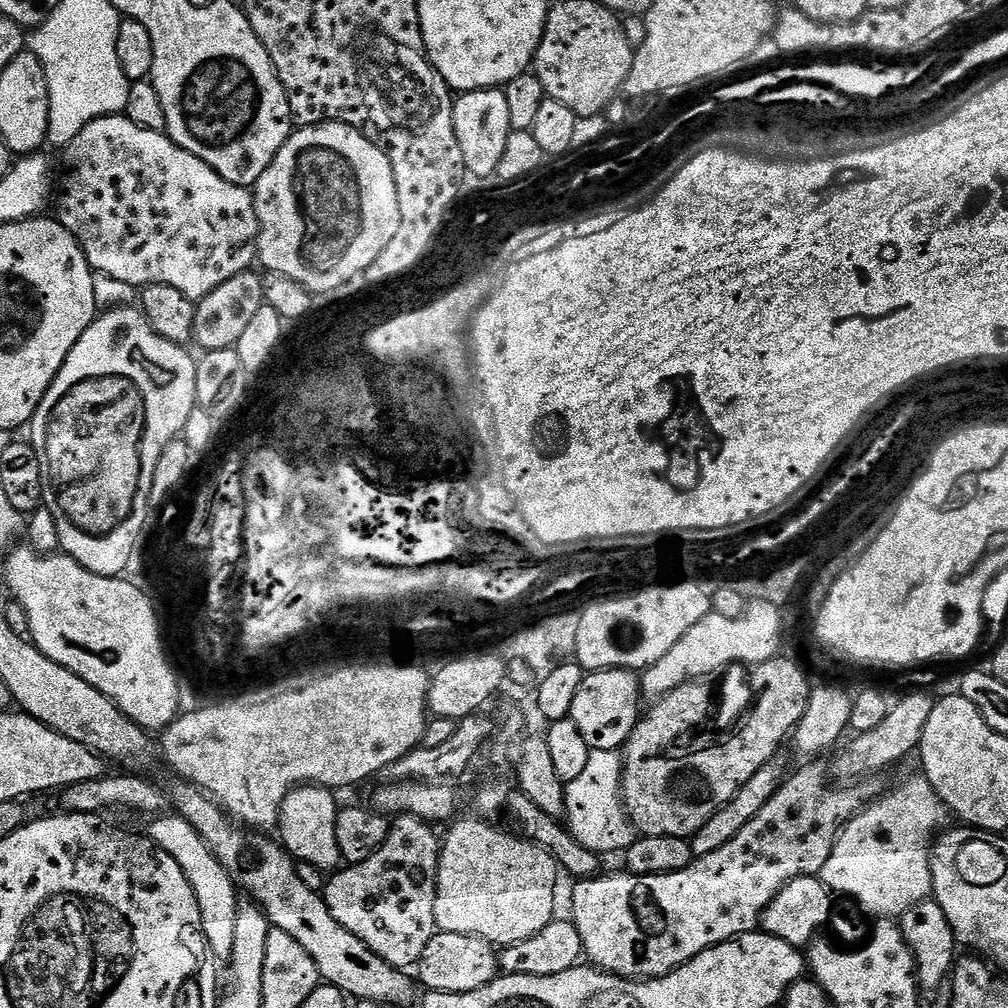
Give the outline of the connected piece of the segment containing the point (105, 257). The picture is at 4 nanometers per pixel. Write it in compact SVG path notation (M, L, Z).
M123 114L103 116L83 128L59 155L54 216L76 239L93 273L129 284L133 290L148 284L174 286L186 298L199 302L227 279L253 267L260 227L252 192L226 182L202 158L182 150L164 132L142 130Z

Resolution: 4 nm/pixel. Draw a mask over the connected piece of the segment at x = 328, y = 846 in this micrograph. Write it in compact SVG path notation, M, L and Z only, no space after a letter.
M301 786L292 789L280 806L280 822L278 825L279 843L293 860L301 864L309 864L328 874L341 867L338 850L338 834L336 833L336 814L338 803L331 791L319 786Z

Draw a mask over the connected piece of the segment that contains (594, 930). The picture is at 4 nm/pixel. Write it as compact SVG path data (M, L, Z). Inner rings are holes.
M808 762L805 764L808 765L805 768L798 769L792 777L789 775L779 785L779 788L770 800L762 806L762 810L759 810L758 814L754 815L754 818L746 822L734 834L734 838L730 838L725 845L715 849L713 853L695 857L692 864L686 866L686 870L678 870L674 874L666 874L665 876L635 876L633 872L621 870L621 872L612 872L609 876L597 874L588 877L586 880L576 880L572 888L572 913L570 913L570 919L584 943L584 956L587 959L592 959L589 961L595 967L599 968L600 971L608 972L612 976L621 976L624 980L657 980L659 976L669 976L675 968L682 967L682 965L690 962L698 954L702 954L714 946L724 944L727 940L732 940L736 936L741 936L743 932L757 931L761 927L762 917L766 909L770 906L770 902L774 902L776 895L791 880L799 876L819 876L822 866L826 866L826 858L830 858L830 854L836 845L836 840L840 837L841 832L843 832L845 824L877 795L876 788L872 785L872 782L860 782L855 786L836 786L840 788L831 788L828 785L830 772L825 765L823 768L820 762Z

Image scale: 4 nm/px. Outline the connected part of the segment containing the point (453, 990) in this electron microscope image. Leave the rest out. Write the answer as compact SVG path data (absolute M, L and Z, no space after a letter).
M437 931L434 938L422 950L422 958L418 965L419 983L425 984L428 992L445 992L446 994L466 994L474 990L482 990L500 972L498 952L493 945L466 934L450 934Z

